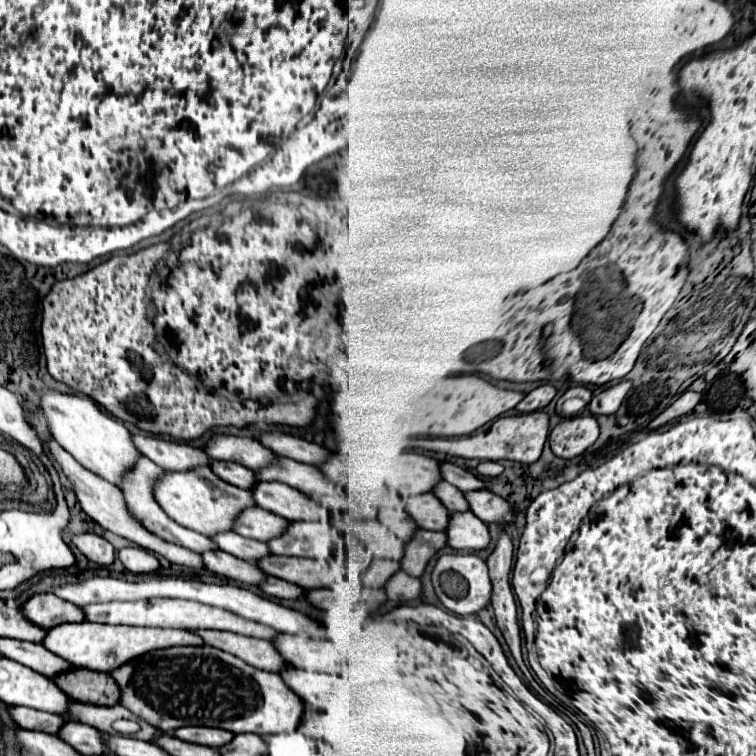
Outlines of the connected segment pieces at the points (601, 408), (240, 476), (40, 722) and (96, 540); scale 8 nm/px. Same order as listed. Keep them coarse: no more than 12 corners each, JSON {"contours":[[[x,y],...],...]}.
{"contours":[[[631,382],[615,384],[593,396],[593,416],[611,416],[619,410]],[[213,462],[211,468],[225,482],[251,490],[257,484],[249,468],[235,462]],[[13,706],[21,728],[59,732],[65,720],[57,714]],[[79,534],[73,542],[101,566],[115,562],[115,548],[97,534]]]}

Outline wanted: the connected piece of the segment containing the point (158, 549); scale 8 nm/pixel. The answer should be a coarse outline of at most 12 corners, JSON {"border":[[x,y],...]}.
{"border":[[55,440],[51,456],[73,482],[83,512],[105,530],[173,564],[203,568],[201,554],[171,544],[131,514],[113,484]]}

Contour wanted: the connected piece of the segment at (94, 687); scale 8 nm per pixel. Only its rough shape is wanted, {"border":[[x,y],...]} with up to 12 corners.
{"border":[[79,668],[53,680],[77,702],[115,706],[109,672]]}

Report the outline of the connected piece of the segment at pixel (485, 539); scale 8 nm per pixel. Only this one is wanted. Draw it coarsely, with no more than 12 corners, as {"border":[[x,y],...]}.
{"border":[[473,512],[451,514],[447,536],[455,550],[481,552],[491,542]]}

